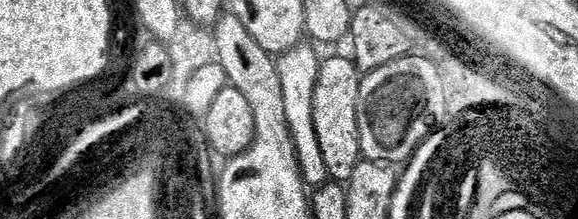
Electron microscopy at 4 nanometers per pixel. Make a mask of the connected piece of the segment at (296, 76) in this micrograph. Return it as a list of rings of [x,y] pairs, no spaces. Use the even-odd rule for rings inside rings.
[[[299,44],[293,46],[286,54],[277,59],[278,79],[282,89],[286,125],[294,142],[294,151],[298,158],[298,168],[303,183],[310,188],[317,188],[329,182],[330,177],[320,156],[319,142],[316,140],[315,126],[312,124],[312,92],[316,88],[316,76],[320,58],[314,55],[313,45]]]

